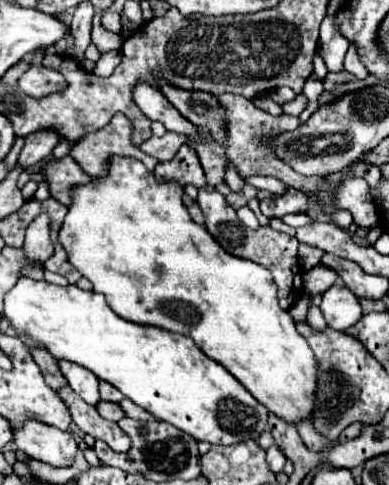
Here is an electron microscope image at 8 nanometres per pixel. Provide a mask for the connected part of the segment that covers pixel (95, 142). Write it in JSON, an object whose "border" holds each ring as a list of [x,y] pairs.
{"border":[[[117,114],[105,128],[91,132],[73,144],[71,156],[89,176],[103,176],[109,170],[109,160],[113,156],[135,158],[143,162],[149,172],[153,172],[159,162],[131,144],[131,124],[123,114]]]}

